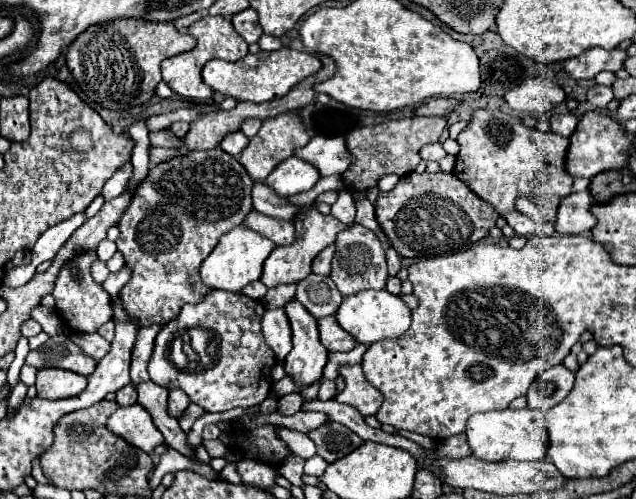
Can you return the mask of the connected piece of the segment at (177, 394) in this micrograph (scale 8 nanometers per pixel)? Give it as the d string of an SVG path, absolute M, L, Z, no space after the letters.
M170 389L170 397L168 397L168 413L172 417L180 417L184 413L184 409L188 407L190 399L188 395L184 395L184 391L178 391L178 389Z

